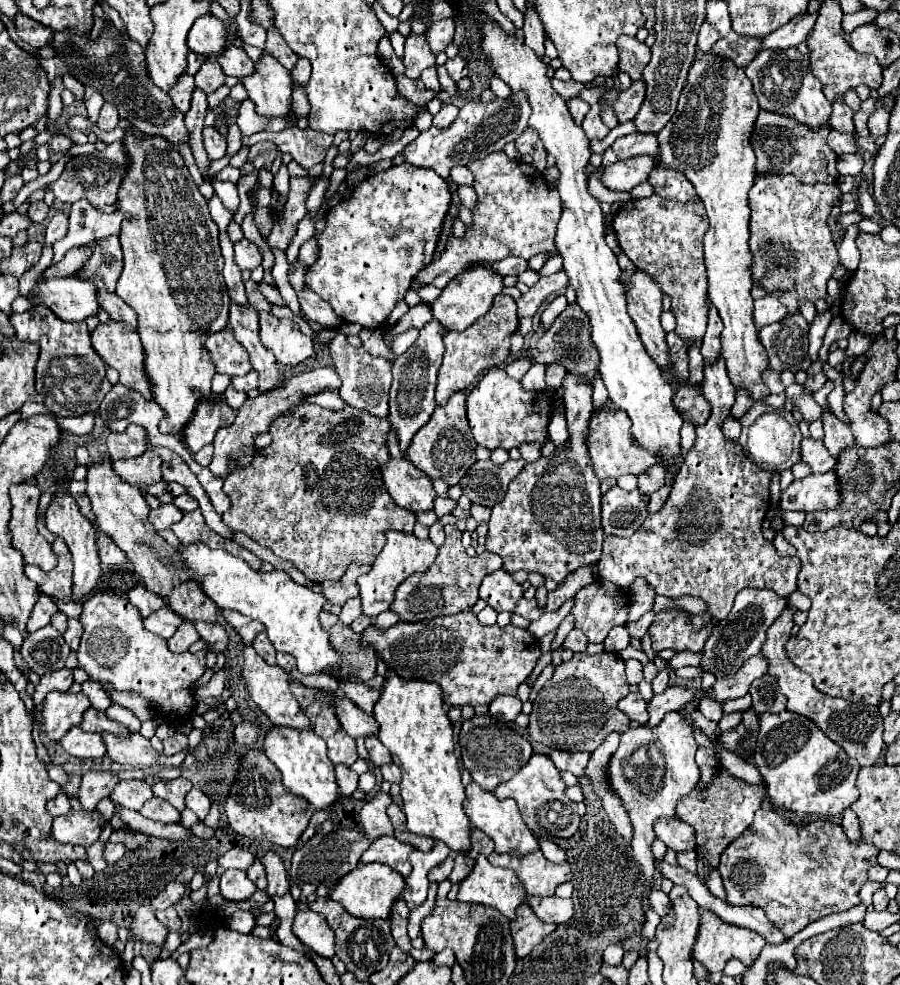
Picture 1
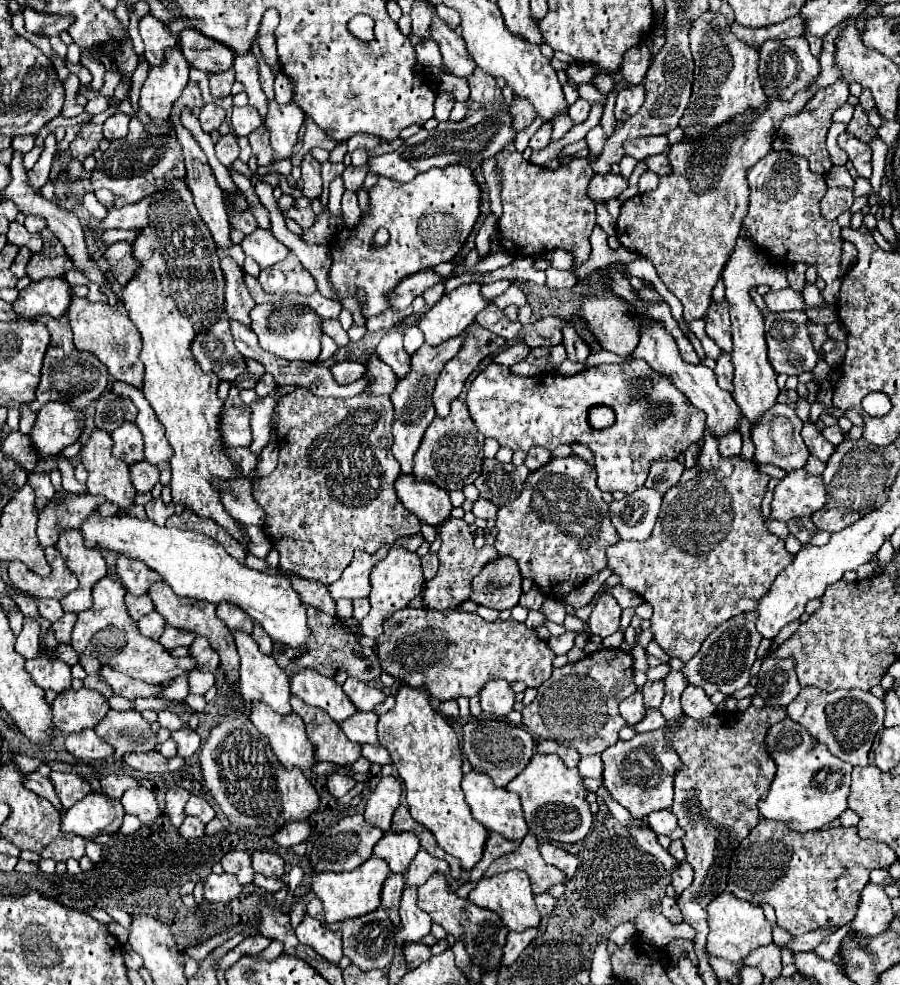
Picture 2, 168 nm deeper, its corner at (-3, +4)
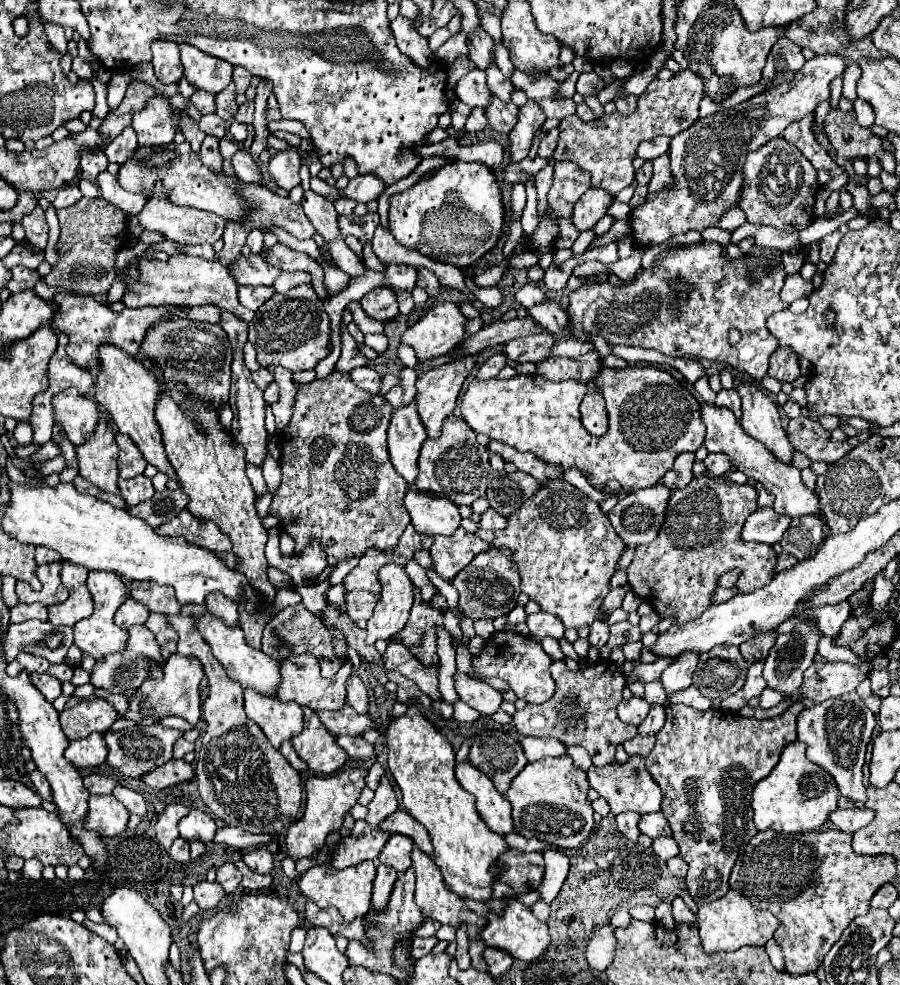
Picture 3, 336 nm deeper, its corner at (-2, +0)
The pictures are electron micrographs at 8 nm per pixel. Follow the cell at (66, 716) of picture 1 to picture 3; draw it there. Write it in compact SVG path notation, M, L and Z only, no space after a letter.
M98 696L70 698L60 712L60 724L68 740L86 738L92 732L104 734L116 722L116 710Z

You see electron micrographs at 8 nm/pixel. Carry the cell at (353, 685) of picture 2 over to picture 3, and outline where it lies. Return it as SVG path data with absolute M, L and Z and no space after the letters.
M358 676L348 678L348 704L360 714L368 712L368 694Z

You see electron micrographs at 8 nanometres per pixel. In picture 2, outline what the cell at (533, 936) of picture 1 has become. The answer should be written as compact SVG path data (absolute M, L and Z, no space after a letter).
M531 928L531 930L525 930L525 932L509 932L507 934L507 942L503 946L503 960L501 960L501 968L507 968L511 966L519 954L529 946L529 942L537 936L537 928Z

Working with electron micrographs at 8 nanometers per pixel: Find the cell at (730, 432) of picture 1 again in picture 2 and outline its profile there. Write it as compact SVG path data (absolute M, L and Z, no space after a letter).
M731 432L723 438L717 440L719 442L719 454L731 458L731 456L737 456L741 452L741 434L739 432Z

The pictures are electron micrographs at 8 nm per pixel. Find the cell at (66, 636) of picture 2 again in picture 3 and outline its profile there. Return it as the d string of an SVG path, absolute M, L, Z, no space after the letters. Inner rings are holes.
M26 620L20 624L10 624L8 634L4 638L4 656L8 662L16 658L18 652L30 652L36 656L46 658L48 662L64 662L68 648L72 646L72 628L68 626L54 626L52 622L40 622L40 620ZM62 632L62 644L56 650L50 650L42 644L42 640L50 634Z

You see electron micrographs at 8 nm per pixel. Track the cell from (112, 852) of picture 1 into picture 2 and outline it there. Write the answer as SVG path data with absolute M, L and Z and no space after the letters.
M125 814L119 833L125 836L133 834L141 827L141 825L142 823L137 817L131 814Z

